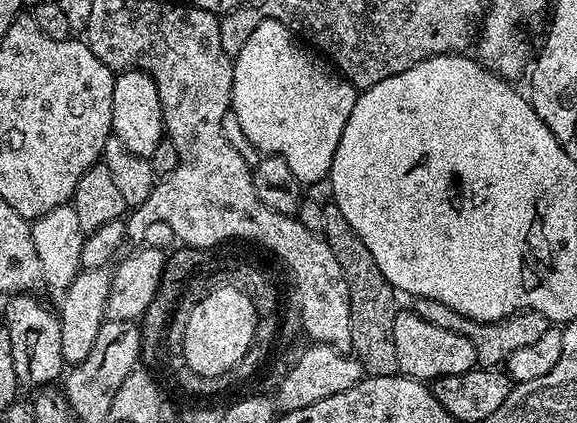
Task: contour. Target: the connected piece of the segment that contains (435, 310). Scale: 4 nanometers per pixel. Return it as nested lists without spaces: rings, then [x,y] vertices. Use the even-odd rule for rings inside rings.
[[[405,291],[395,292],[395,302],[399,305],[405,304],[406,310],[417,313],[417,317],[421,317],[421,321],[429,321],[441,329],[449,329],[467,335],[469,341],[473,341],[473,349],[477,349],[477,364],[483,369],[495,369],[506,364],[507,359],[513,353],[517,353],[517,349],[525,349],[525,345],[533,345],[533,341],[538,341],[541,333],[545,333],[553,325],[550,319],[536,311],[516,311],[514,315],[504,319],[498,319],[492,323],[482,323],[457,313],[457,309],[449,309],[449,305],[444,305],[441,301],[433,301],[433,297],[413,295],[409,298]]]

